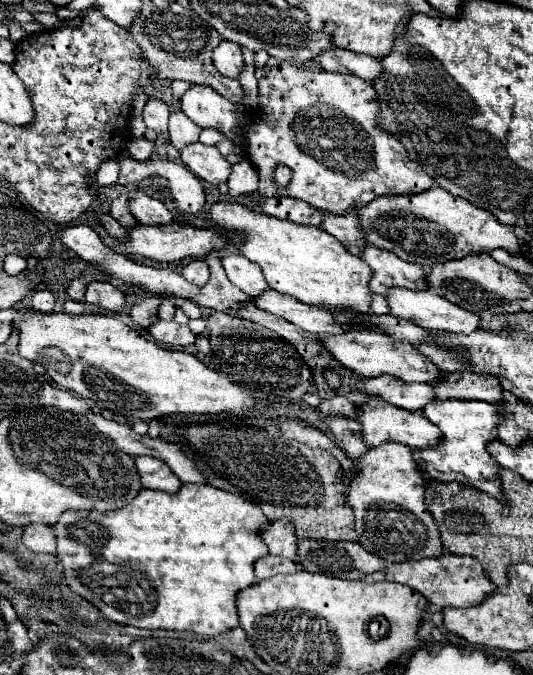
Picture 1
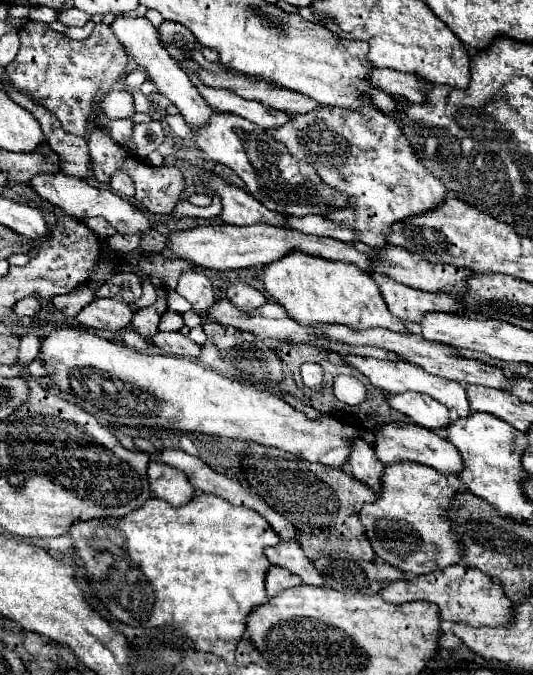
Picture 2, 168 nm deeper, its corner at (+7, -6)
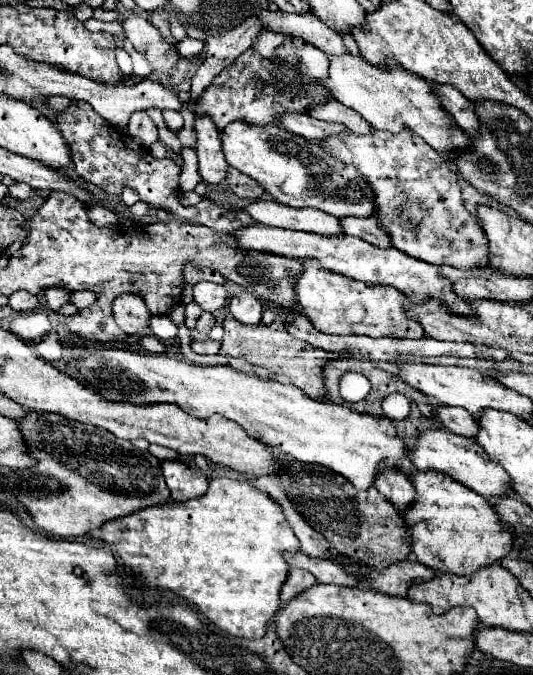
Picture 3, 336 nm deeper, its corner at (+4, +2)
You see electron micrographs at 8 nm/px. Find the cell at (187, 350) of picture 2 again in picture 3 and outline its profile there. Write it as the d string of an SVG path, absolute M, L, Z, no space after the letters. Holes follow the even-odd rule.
M193 340L191 342L191 350L197 354L217 354L219 348L221 348L221 342L211 342L211 340L205 340L205 342Z

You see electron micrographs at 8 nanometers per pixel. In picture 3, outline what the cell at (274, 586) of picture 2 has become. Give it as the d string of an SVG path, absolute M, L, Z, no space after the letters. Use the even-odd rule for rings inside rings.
M299 568L289 570L287 580L285 580L283 586L281 586L281 602L285 604L285 602L291 600L295 594L299 594L301 590L309 588L309 586L315 584L315 582L317 582L317 580L315 580L307 570L299 570Z

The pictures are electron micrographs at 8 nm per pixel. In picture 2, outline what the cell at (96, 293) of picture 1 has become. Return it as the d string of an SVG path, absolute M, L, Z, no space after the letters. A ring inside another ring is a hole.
M100 298L90 302L86 308L82 308L80 314L76 316L76 322L86 328L118 332L130 326L132 316L134 316L134 310L130 304L114 300L114 298Z

